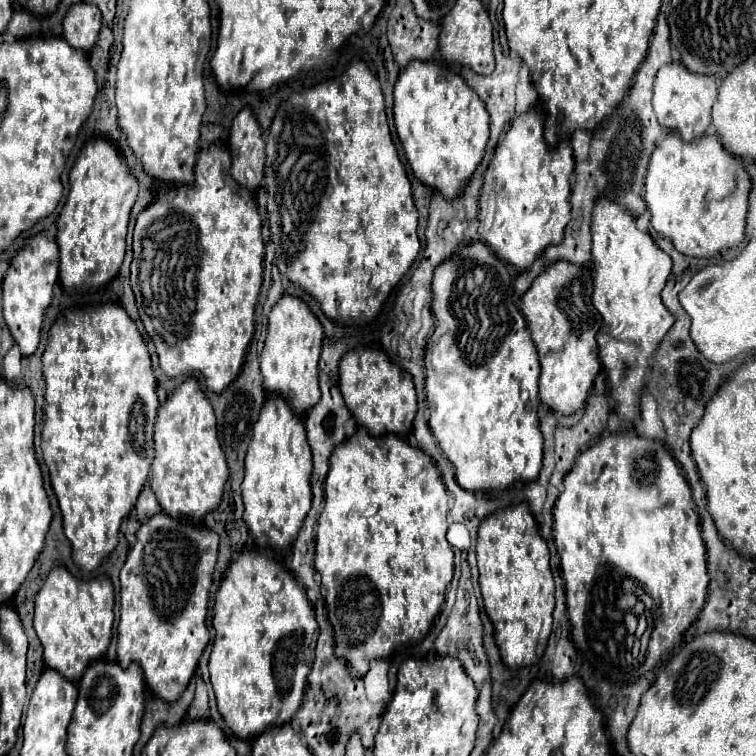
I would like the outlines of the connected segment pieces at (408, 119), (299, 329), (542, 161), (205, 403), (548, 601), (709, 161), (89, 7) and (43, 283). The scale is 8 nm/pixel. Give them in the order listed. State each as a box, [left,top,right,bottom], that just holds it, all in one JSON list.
[[393,63,489,199],[261,297,323,417],[479,107,575,271],[149,377,229,523],[477,503,555,669],[645,133,751,257],[63,3,101,51],[3,235,59,357]]

